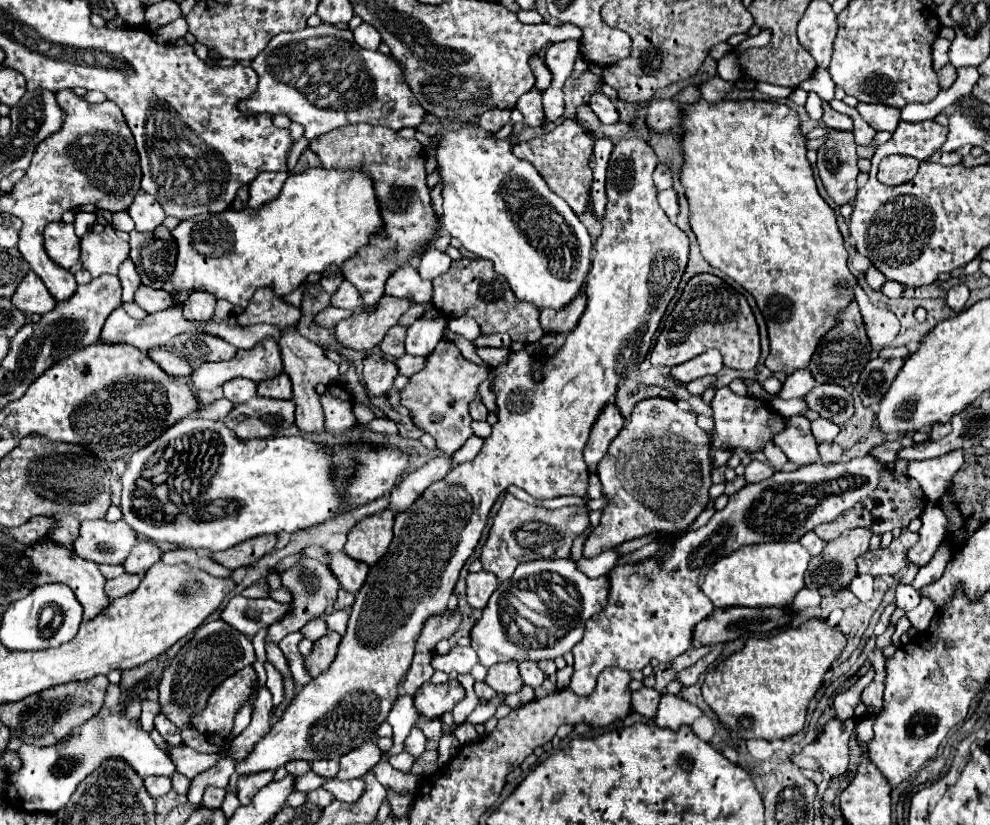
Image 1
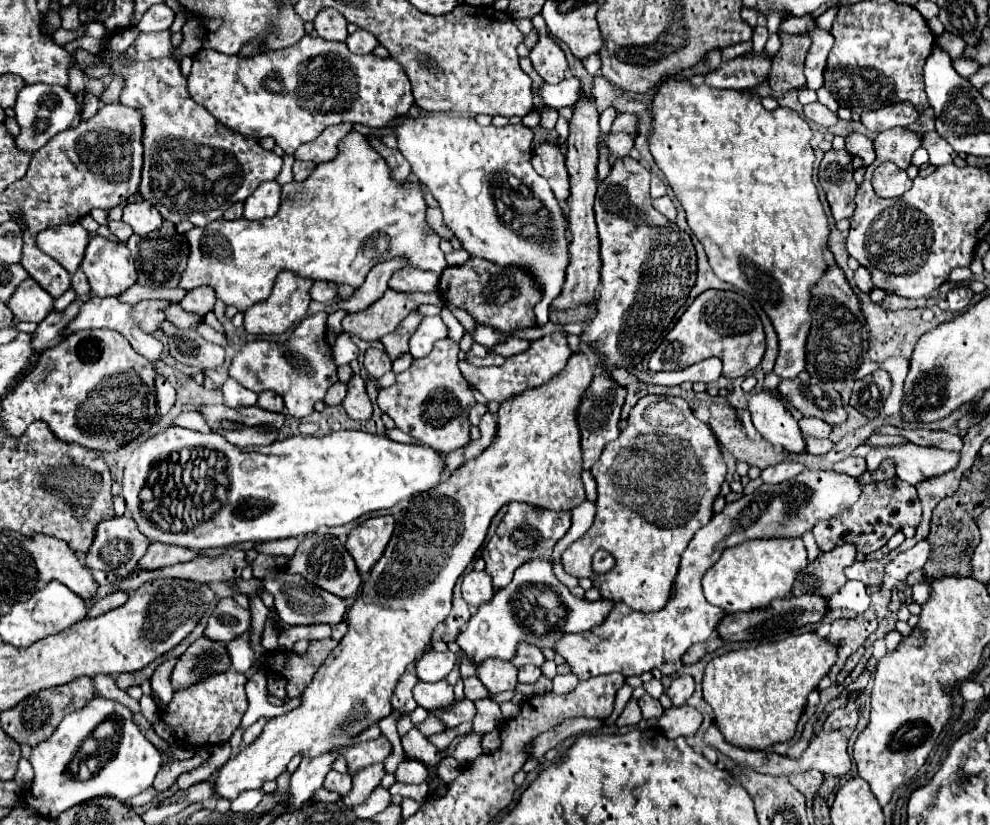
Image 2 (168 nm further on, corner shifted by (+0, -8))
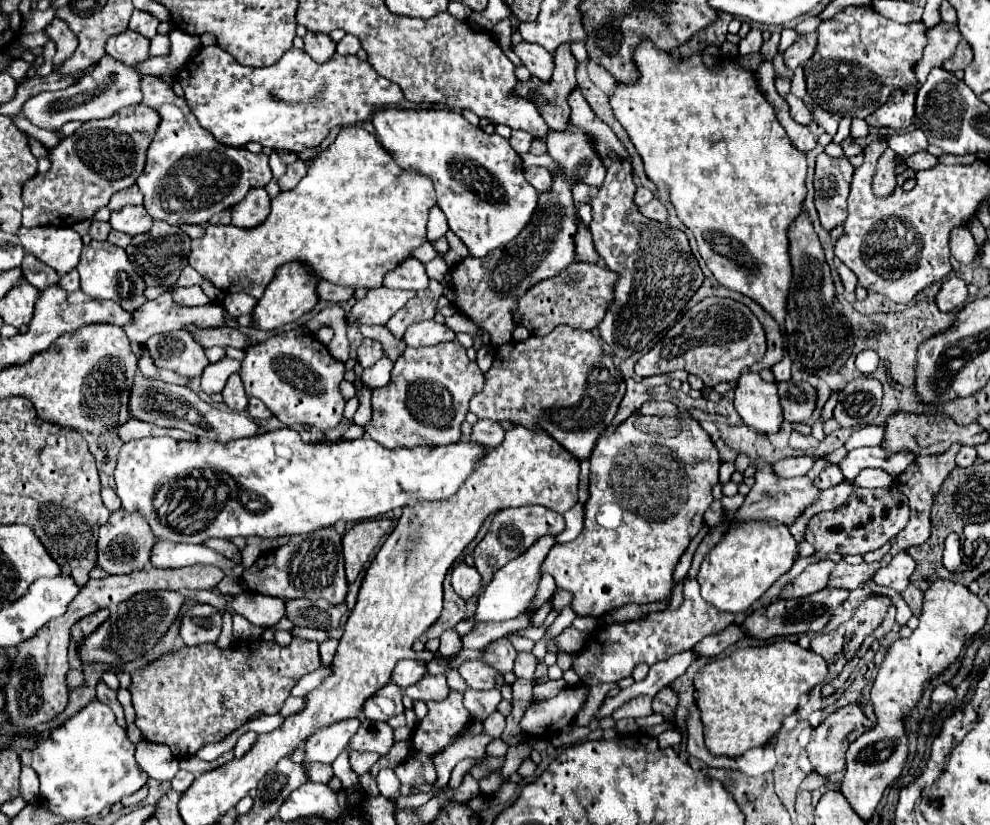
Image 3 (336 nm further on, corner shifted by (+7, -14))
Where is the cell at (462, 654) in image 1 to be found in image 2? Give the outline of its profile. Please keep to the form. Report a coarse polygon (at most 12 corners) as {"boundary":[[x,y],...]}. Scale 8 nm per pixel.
{"boundary":[[425,650],[415,662],[421,682],[439,682],[455,666],[455,654]]}

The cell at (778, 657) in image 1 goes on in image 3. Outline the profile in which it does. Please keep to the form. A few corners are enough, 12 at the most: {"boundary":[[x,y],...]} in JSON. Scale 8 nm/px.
{"boundary":[[788,640],[694,676],[708,750],[768,744],[822,656]]}

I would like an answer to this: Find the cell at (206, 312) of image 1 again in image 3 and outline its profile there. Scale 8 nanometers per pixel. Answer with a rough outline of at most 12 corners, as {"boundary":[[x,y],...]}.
{"boundary":[[200,286],[174,288],[180,306],[206,306],[210,302]]}

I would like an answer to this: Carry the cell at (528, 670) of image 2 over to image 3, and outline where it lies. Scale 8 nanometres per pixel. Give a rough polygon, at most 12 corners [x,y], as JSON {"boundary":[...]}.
{"boundary":[[520,652],[514,664],[516,678],[534,680],[536,658]]}

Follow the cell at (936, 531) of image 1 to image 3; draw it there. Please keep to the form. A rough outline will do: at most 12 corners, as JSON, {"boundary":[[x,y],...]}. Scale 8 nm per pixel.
{"boundary":[[906,550],[874,574],[878,586],[898,594],[910,584],[916,568]]}

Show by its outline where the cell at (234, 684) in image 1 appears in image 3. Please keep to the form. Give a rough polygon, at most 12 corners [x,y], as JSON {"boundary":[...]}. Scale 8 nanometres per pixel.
{"boundary":[[318,642],[168,652],[132,674],[144,740],[176,758],[280,712]]}

